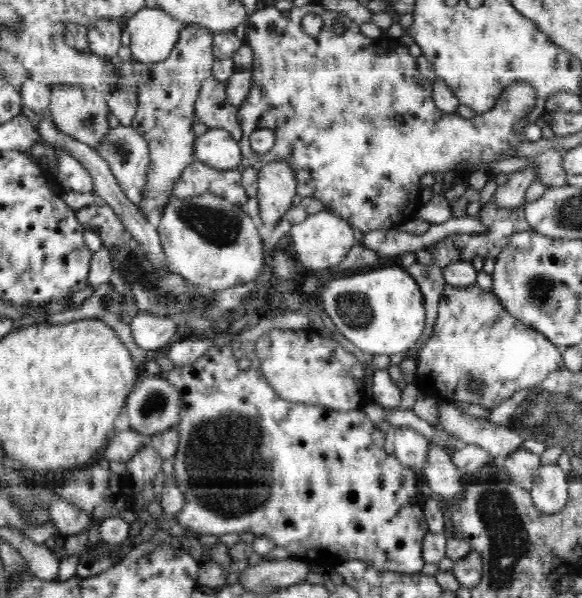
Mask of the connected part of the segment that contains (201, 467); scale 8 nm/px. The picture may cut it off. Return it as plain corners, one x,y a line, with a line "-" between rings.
213,346
205,355
201,356
193,364
185,366
175,365
165,379
175,386
181,397
181,418
176,429
179,431
179,446
174,460
177,487
181,489
185,500
183,507
176,515
177,523
189,531
199,535
225,535
228,533
253,533
256,537
267,537
273,540
276,547
282,547
289,551
292,559
302,561
309,566
334,566
350,561
360,561
369,564
375,569
388,572
399,572
401,575
412,575
422,572
424,557
422,549
423,540
430,532
423,515
423,498
419,493
418,479
413,471
399,462
395,455
388,454
385,449
377,447
373,443
371,435
376,426
361,408
349,411
337,411
327,407
311,407
306,404
290,403
283,400
269,381
262,375
260,369
247,371
239,369
237,364
240,354
235,348
227,346

